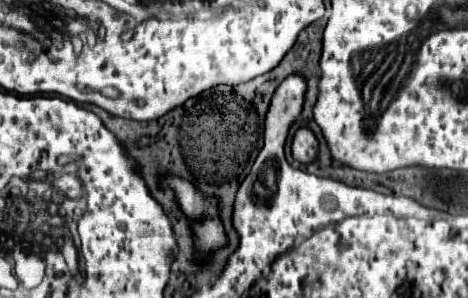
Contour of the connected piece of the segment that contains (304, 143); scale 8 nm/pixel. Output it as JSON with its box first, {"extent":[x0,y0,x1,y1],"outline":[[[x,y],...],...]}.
{"extent":[292,128,318,164],"outline":[[[300,128],[292,140],[292,156],[302,164],[310,164],[318,158],[318,140],[310,128]]]}

